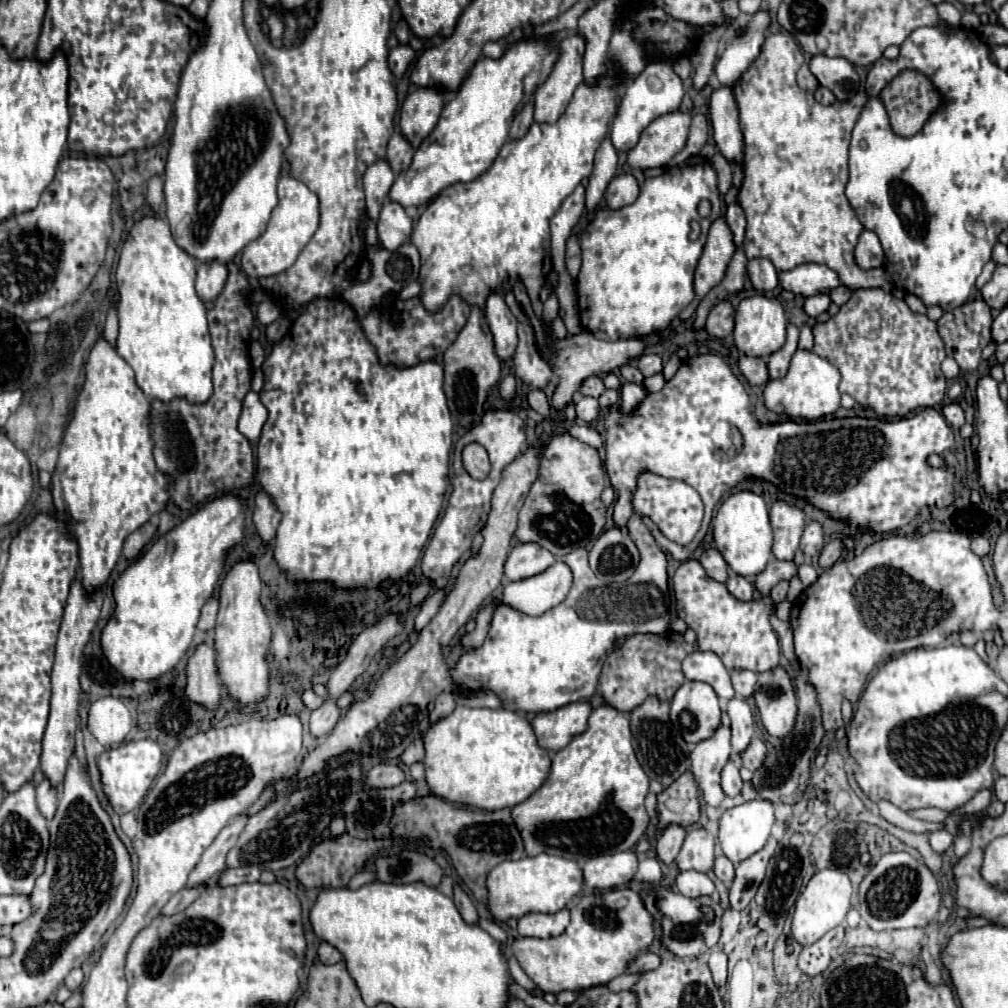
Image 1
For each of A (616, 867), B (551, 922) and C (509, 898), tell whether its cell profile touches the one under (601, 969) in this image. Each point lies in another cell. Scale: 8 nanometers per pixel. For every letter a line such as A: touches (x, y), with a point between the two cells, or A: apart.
A: touches (606, 889)
B: touches (551, 936)
C: touches (574, 898)

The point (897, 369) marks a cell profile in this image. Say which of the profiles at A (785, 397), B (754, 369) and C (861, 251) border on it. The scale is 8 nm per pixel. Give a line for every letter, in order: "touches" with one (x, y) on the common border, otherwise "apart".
A: touches (832, 364)
B: apart
C: apart

